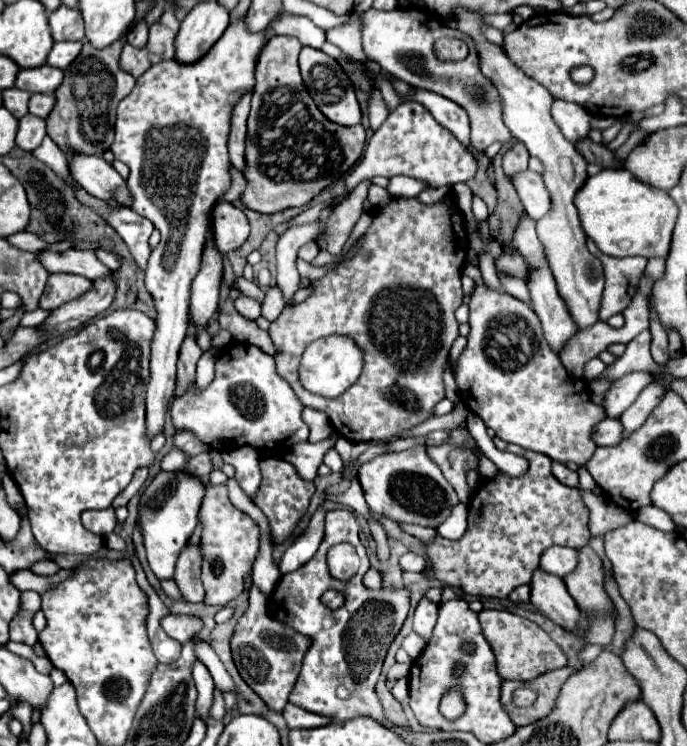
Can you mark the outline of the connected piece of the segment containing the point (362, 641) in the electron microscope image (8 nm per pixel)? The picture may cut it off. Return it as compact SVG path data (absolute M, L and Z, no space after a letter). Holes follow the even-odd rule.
M345 508L331 510L327 512L325 518L325 538L317 554L299 570L285 574L279 580L275 592L269 598L269 610L273 618L289 624L297 632L311 638L311 648L305 654L303 668L289 696L289 702L315 714L333 716L335 720L349 720L365 714L385 724L391 724L383 714L383 708L375 694L375 684L381 674L381 666L389 650L389 644L399 634L407 618L407 612L411 608L411 592L409 588L401 588L401 590L397 588L397 592L369 590L363 584L363 574L367 572L367 568L369 568L369 556L359 540L359 524L355 514ZM341 542L353 544L363 560L359 574L351 578L347 586L331 578L327 570L327 550ZM327 590L337 590L345 596L341 608L331 610L321 602L321 596ZM339 686L347 688L349 694L347 698L337 696Z

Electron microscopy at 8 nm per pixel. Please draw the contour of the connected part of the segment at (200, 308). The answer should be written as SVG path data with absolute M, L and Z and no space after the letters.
M209 230L205 250L203 250L201 270L191 286L191 320L197 326L205 326L207 320L217 310L221 274L223 274L223 256L213 246L211 230Z

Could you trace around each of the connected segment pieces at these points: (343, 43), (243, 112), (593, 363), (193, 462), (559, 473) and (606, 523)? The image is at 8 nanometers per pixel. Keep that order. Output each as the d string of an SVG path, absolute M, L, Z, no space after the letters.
M351 12L351 22L347 26L337 26L337 30L329 30L327 42L339 46L351 60L355 60L369 69L370 60L363 51L363 42L359 34L359 22L363 18L363 12Z
M249 90L241 102L233 110L231 118L231 134L229 134L229 154L233 166L243 174L245 172L245 136L247 136L247 116L249 116L249 100L251 100L253 90Z
M591 358L589 362L585 362L583 372L585 372L585 376L587 376L587 378L597 378L605 368L607 368L607 366L605 366L599 358Z
M213 448L207 450L207 452L201 452L201 454L197 454L197 456L191 456L189 462L187 462L187 466L185 466L185 470L187 470L189 474L195 474L195 476L201 476L201 478L207 476L207 474L211 474L211 472L213 472L211 452L213 452Z
M553 462L553 476L555 476L561 484L571 486L571 488L575 488L575 486L577 486L577 482L579 482L577 472L569 470L569 468L567 468L567 466L563 466L561 462Z
M579 488L579 490L581 490L581 498L583 498L585 506L591 512L589 530L591 530L593 536L605 536L609 530L619 528L619 526L623 526L623 524L633 520L633 516L629 512L625 512L619 506L615 506L605 496L595 496L593 492L587 492L583 488Z

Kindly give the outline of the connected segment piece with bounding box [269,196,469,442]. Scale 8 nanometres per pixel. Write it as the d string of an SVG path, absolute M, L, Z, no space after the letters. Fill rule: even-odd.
M449 196L435 204L423 204L417 198L391 198L389 204L375 210L375 218L361 240L363 244L351 258L337 264L323 278L311 282L313 292L309 298L291 308L283 308L279 318L269 326L269 338L275 346L277 374L289 382L305 406L321 410L329 416L337 436L347 438L349 442L395 440L401 430L431 418L433 406L445 398L441 376L449 348L459 336L455 310L463 304L461 268L467 262L469 234L457 204ZM331 334L355 338L365 352L365 366L357 384L333 400L311 394L301 386L297 376L299 358L305 346L315 338Z

